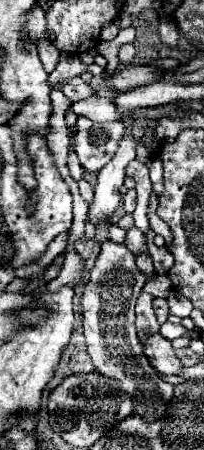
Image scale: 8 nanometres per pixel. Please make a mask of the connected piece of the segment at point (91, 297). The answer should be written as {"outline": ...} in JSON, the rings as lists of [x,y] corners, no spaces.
{"outline":[[[104,240],[94,268],[90,270],[90,280],[84,286],[80,306],[84,316],[84,336],[88,344],[88,354],[96,370],[104,376],[110,376],[120,382],[120,388],[132,396],[134,410],[144,414],[146,420],[158,420],[172,398],[172,384],[166,384],[156,376],[154,368],[142,352],[142,344],[134,326],[134,306],[136,298],[142,292],[148,276],[138,270],[136,256],[112,240]]]}

